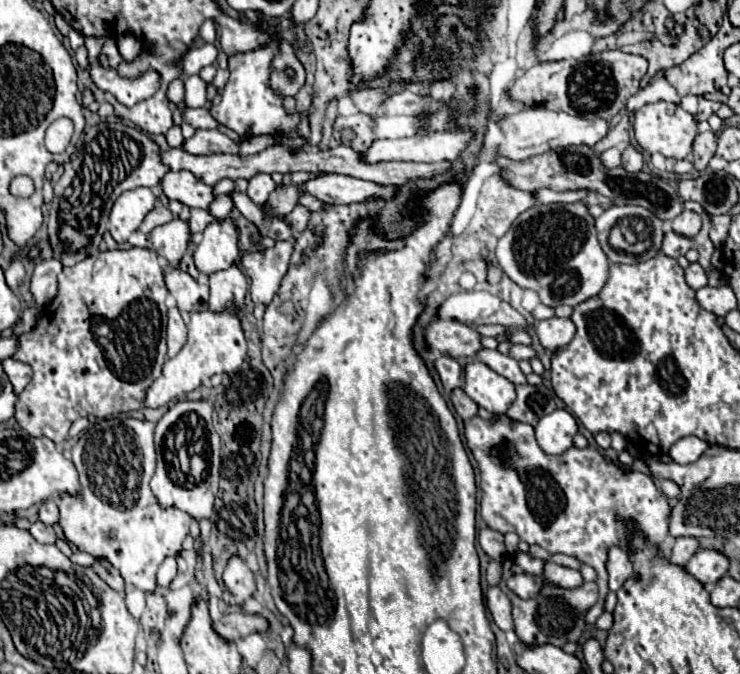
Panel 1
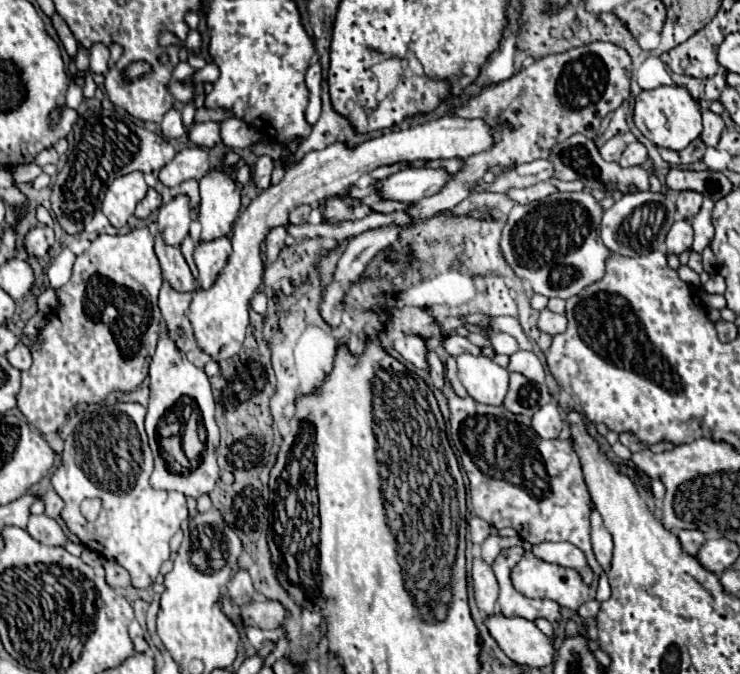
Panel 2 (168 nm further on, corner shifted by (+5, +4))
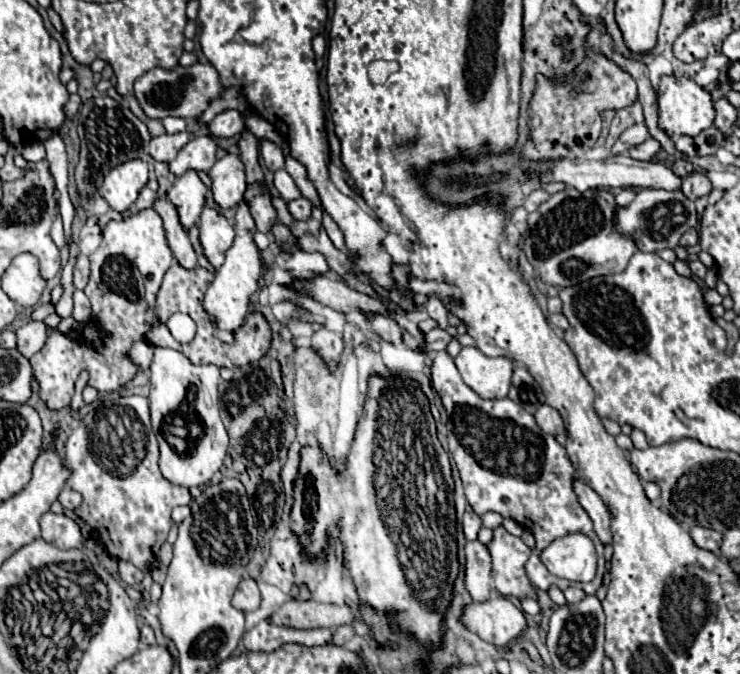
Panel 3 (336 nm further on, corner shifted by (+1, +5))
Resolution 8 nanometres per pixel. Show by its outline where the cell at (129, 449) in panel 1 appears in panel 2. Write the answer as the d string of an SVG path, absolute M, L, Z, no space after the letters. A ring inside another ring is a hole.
M114 402L114 404L94 404L88 406L82 422L72 430L72 434L64 440L62 464L58 466L56 474L52 474L52 486L64 500L62 520L66 526L80 538L80 542L96 550L98 554L116 560L122 568L126 568L132 576L134 588L148 588L160 574L162 562L170 558L170 538L178 532L182 520L188 518L186 496L180 492L160 492L150 486L152 474L152 452L146 442L144 432L144 416L146 408L138 402ZM84 498L100 498L102 512L94 522L88 522L80 514L80 502Z

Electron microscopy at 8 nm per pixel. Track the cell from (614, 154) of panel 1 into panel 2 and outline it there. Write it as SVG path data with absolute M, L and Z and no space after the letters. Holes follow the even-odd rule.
M614 136L614 138L610 138L610 140L600 148L600 154L602 154L602 158L608 160L608 162L618 162L620 156L622 156L622 152L624 152L624 148L626 148L624 138L622 138L622 136Z

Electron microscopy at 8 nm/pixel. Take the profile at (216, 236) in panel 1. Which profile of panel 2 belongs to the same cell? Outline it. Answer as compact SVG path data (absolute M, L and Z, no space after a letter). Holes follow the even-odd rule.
M224 168L208 170L200 180L200 196L202 196L200 212L198 212L198 222L202 224L200 240L220 238L222 234L228 236L234 220L238 218L238 210L240 210L240 188L236 186L234 178Z

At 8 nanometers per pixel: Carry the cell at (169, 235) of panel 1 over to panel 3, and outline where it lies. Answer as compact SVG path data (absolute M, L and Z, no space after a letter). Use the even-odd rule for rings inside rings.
M186 171L168 191L168 201L176 207L180 225L186 231L198 223L200 213L204 209L204 195L206 187L196 171Z

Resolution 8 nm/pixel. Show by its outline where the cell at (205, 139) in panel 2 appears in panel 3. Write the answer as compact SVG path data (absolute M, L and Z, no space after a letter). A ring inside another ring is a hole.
M224 111L214 117L214 121L208 125L208 131L212 137L218 139L230 139L244 129L244 117L238 111Z

